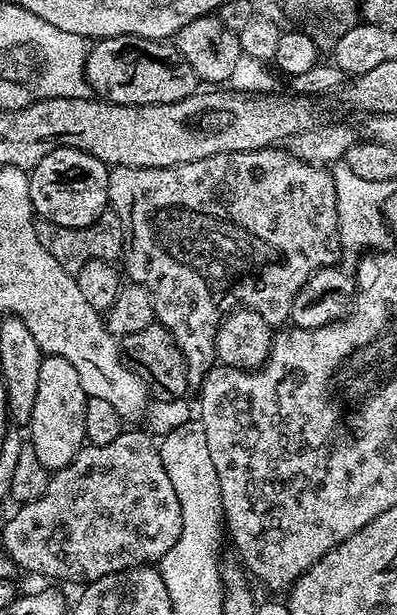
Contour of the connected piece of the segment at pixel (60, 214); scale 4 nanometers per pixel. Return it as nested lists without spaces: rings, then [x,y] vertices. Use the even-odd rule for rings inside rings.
[[[55,148],[55,152],[47,152],[47,156],[43,156],[43,160],[39,160],[39,164],[33,167],[29,174],[29,191],[31,192],[31,204],[33,205],[34,215],[40,216],[46,222],[54,222],[59,224],[63,228],[83,228],[89,226],[98,218],[100,214],[106,210],[110,205],[109,202],[109,174],[111,178],[110,167],[106,166],[105,163],[95,160],[95,156],[91,156],[87,152],[79,152],[79,148]]]

